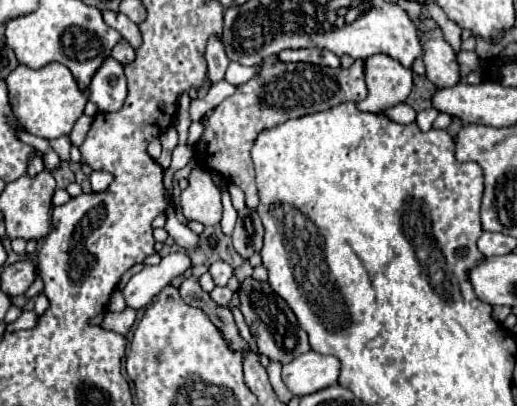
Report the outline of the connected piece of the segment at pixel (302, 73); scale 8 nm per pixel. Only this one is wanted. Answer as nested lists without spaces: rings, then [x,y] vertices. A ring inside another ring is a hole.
[[[273,55],[263,61],[263,67],[265,69],[259,75],[255,75],[245,85],[239,85],[235,95],[227,97],[221,105],[213,109],[213,115],[209,117],[209,125],[195,147],[197,165],[201,165],[207,171],[213,169],[225,181],[239,185],[245,193],[245,201],[249,209],[257,209],[259,205],[255,171],[249,155],[251,145],[259,135],[259,131],[267,127],[275,127],[287,119],[331,109],[345,101],[359,103],[367,97],[363,59],[357,59],[349,69],[341,69],[341,67],[331,69],[311,63],[279,63]]]

